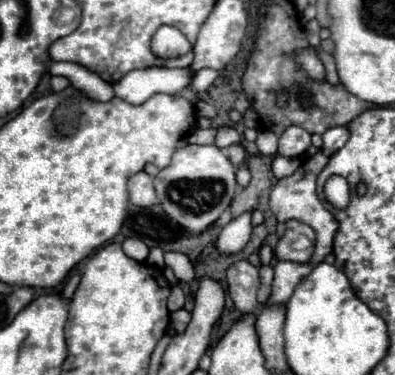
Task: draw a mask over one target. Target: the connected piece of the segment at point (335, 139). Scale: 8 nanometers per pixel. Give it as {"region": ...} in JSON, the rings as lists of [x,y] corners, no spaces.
{"region":[[[337,126],[337,128],[329,128],[325,134],[323,134],[323,146],[321,146],[321,152],[325,156],[333,156],[341,146],[345,146],[349,138],[349,132],[345,126]]]}

